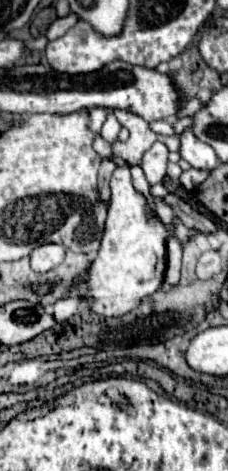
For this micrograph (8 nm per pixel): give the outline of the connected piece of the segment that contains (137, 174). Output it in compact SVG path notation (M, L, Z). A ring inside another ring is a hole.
M136 165L136 167L132 167L130 169L132 171L132 179L134 179L134 185L136 185L136 189L140 189L144 195L146 195L146 199L148 199L148 207L150 209L154 209L154 205L152 205L152 199L150 199L150 193L148 193L148 181L146 181L146 177L144 177L144 171Z

